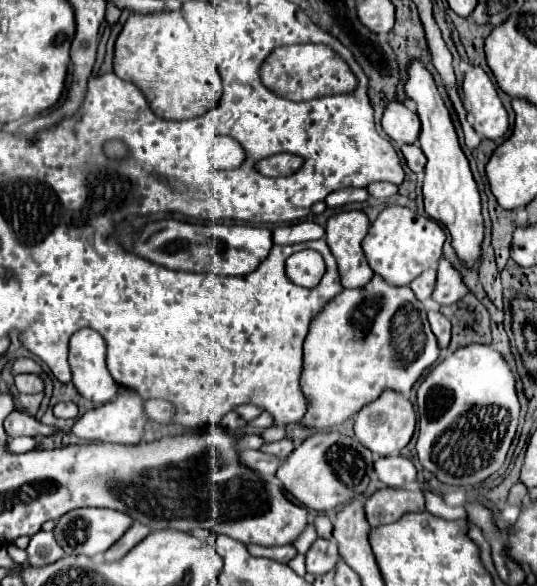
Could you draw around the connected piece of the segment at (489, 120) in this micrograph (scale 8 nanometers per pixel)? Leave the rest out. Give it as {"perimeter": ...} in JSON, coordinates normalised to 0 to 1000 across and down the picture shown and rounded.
{"perimeter":[[[879,113],[864,126],[860,154],[879,181],[883,222],[912,239],[939,232],[950,218],[950,205],[912,130],[894,113]]]}

